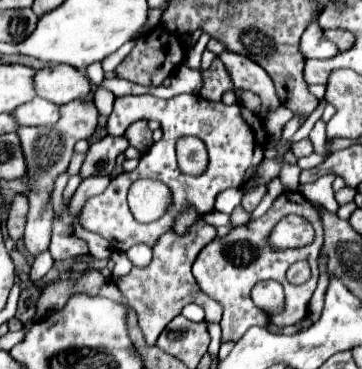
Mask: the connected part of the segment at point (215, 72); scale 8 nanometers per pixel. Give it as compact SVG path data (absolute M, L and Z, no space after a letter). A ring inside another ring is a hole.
M216 58L216 60L212 62L212 66L202 72L200 96L204 96L206 100L220 100L226 90L232 90L230 74L226 72L222 60Z

